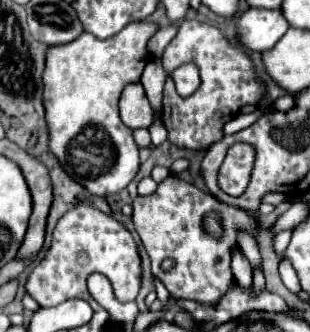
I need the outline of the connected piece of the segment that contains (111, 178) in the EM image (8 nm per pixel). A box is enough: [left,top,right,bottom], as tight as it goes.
[42,22,158,196]

